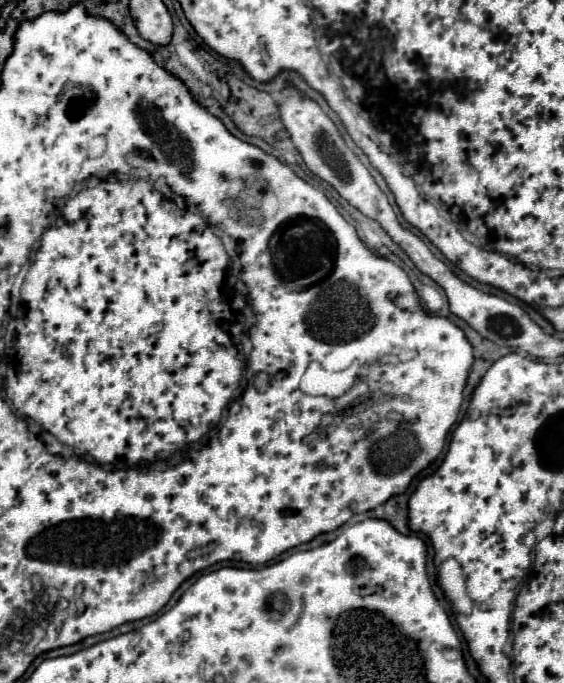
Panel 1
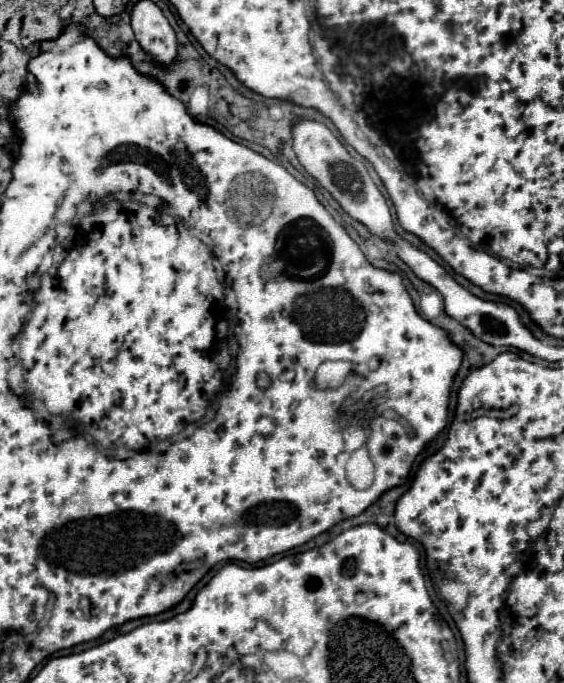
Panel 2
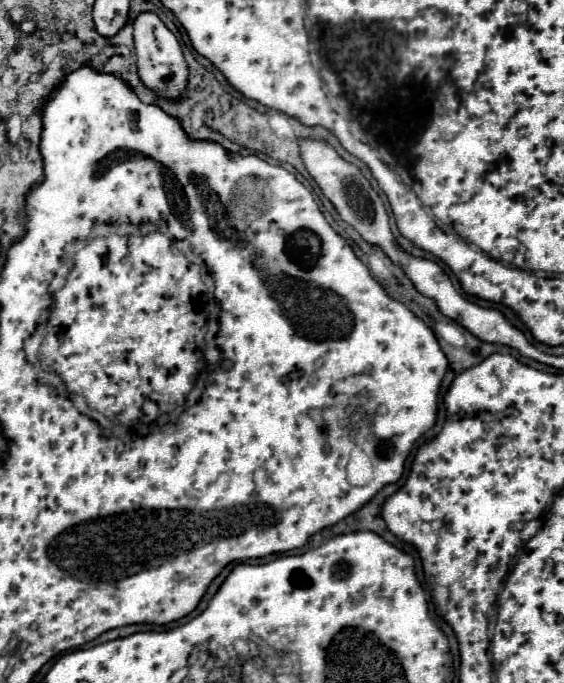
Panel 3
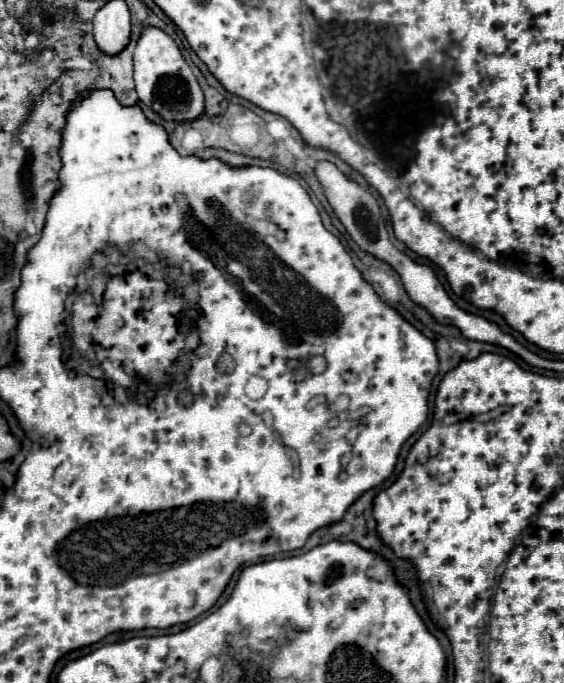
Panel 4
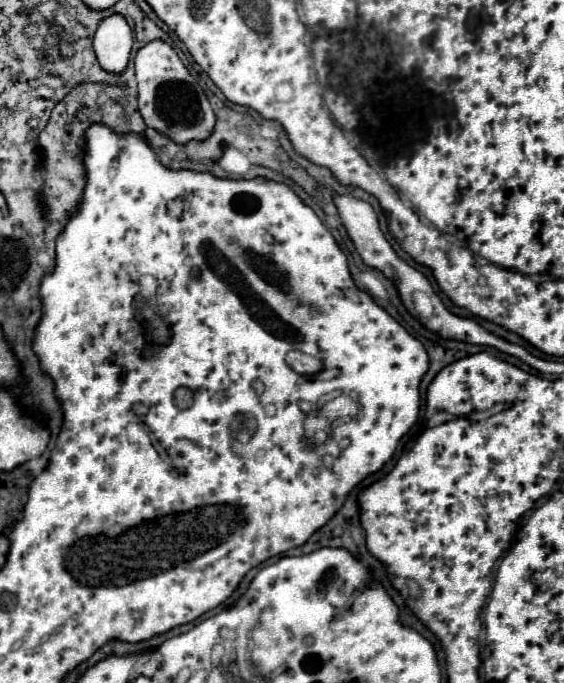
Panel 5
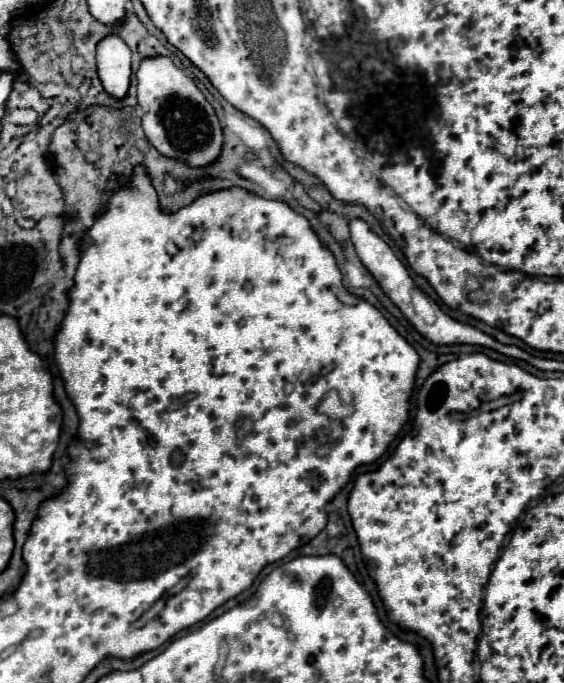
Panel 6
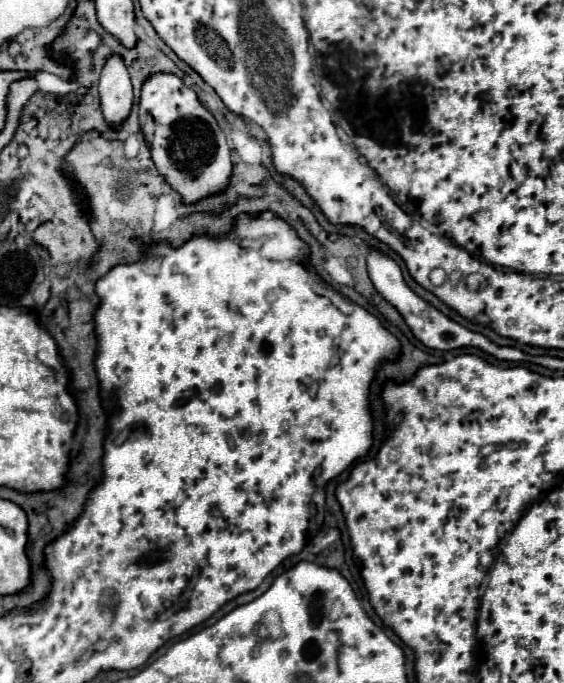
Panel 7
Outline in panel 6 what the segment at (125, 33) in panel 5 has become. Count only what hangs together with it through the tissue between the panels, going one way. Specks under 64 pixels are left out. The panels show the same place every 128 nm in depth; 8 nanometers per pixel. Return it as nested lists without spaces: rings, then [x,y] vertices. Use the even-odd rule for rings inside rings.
[[[118,34],[98,42],[96,66],[106,92],[114,98],[124,98],[130,86],[130,48]]]

